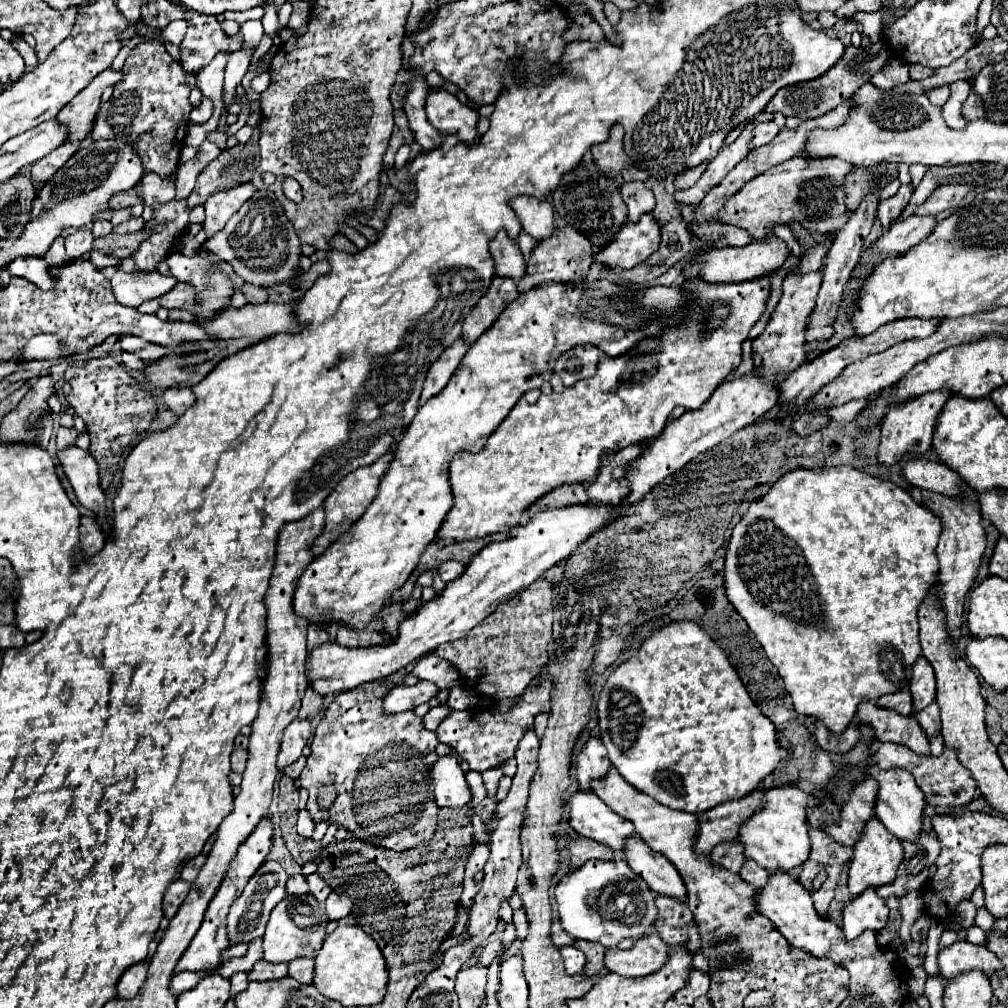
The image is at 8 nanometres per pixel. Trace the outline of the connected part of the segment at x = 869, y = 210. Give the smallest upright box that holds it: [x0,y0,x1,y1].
[806,189,882,347]

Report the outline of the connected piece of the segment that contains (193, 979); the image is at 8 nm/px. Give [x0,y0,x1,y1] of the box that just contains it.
[170,971,200,997]

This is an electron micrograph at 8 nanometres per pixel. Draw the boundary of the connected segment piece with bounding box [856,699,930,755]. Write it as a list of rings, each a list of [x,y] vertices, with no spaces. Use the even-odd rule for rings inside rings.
[[[864,699],[864,703],[860,703],[856,721],[870,725],[880,743],[886,743],[886,741],[900,743],[900,745],[906,745],[908,749],[916,751],[918,755],[930,753],[928,737],[926,737],[924,729],[916,723],[916,719],[898,715],[892,709],[878,707],[876,701],[872,701],[872,699]]]

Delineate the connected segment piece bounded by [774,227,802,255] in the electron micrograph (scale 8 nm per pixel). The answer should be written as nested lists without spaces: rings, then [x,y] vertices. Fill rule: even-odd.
[[[778,227],[778,229],[774,229],[774,233],[776,233],[776,237],[780,237],[782,241],[786,241],[788,249],[790,249],[794,255],[798,255],[798,253],[802,251],[802,249],[800,249],[800,245],[796,243],[796,239],[794,239],[794,235],[792,235],[790,227]]]

